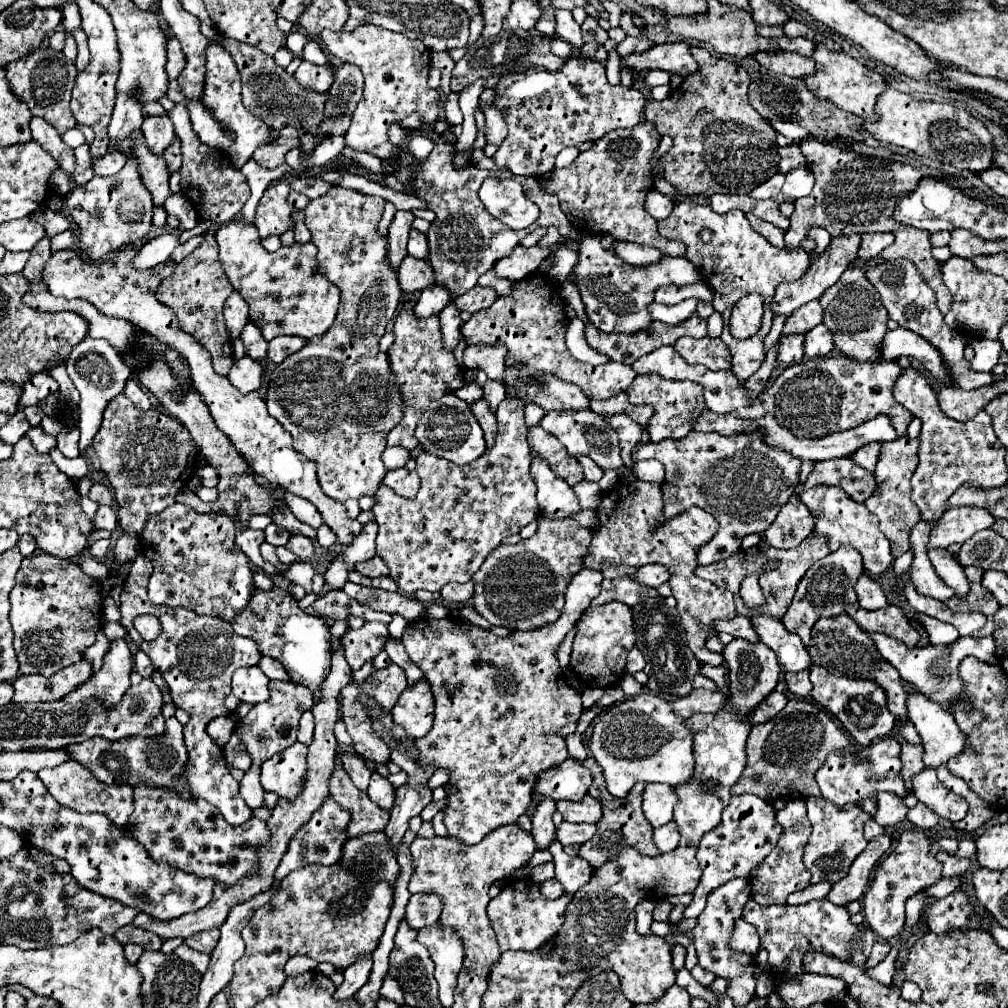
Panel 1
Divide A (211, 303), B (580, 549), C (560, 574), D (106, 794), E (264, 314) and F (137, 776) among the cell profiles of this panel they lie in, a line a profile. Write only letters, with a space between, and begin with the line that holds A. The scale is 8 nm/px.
A
B C
D
E
F

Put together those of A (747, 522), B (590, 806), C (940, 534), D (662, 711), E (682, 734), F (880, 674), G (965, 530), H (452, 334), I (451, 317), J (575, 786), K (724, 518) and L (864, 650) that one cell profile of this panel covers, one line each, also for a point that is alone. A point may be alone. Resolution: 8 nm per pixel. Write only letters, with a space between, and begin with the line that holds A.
A K
B
C G
D E
F L
H I
J

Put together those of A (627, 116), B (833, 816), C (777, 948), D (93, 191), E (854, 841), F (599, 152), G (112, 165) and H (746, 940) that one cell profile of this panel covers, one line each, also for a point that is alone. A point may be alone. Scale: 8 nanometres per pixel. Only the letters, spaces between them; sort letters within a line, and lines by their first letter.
A
B E
C
D
F
G
H

